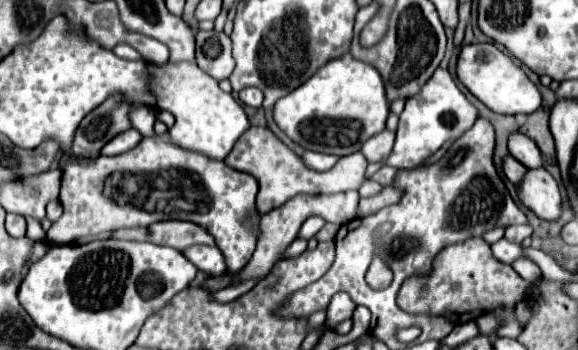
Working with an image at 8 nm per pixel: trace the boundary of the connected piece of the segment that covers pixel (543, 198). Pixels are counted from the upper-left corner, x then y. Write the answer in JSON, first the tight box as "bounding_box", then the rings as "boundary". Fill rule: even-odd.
{"bounding_box":[518,168,562,220],"boundary":[[[544,168],[526,170],[524,180],[518,184],[518,198],[542,220],[556,220],[562,212],[558,184]]]}

